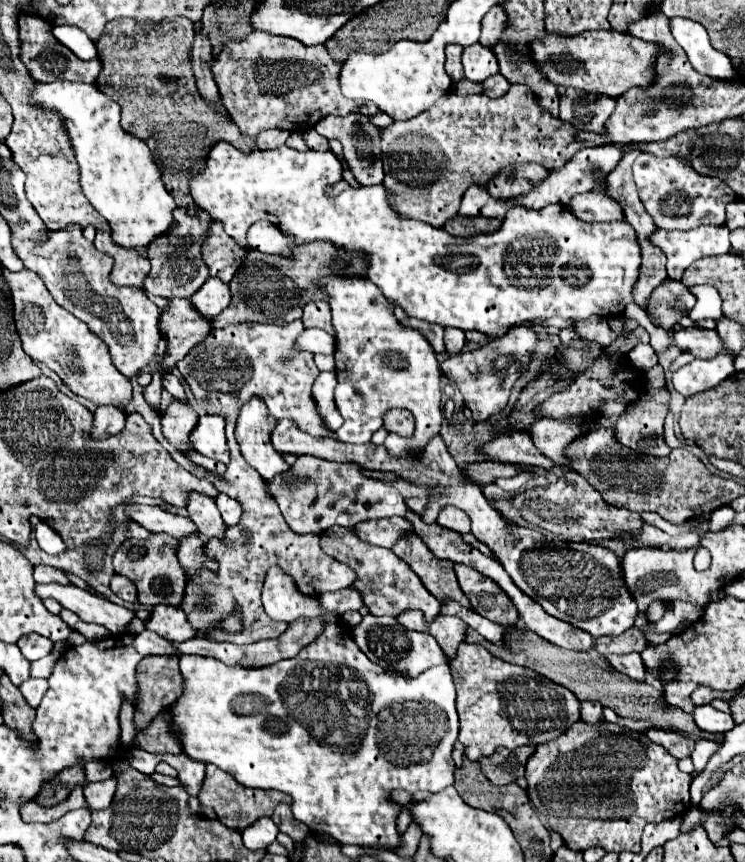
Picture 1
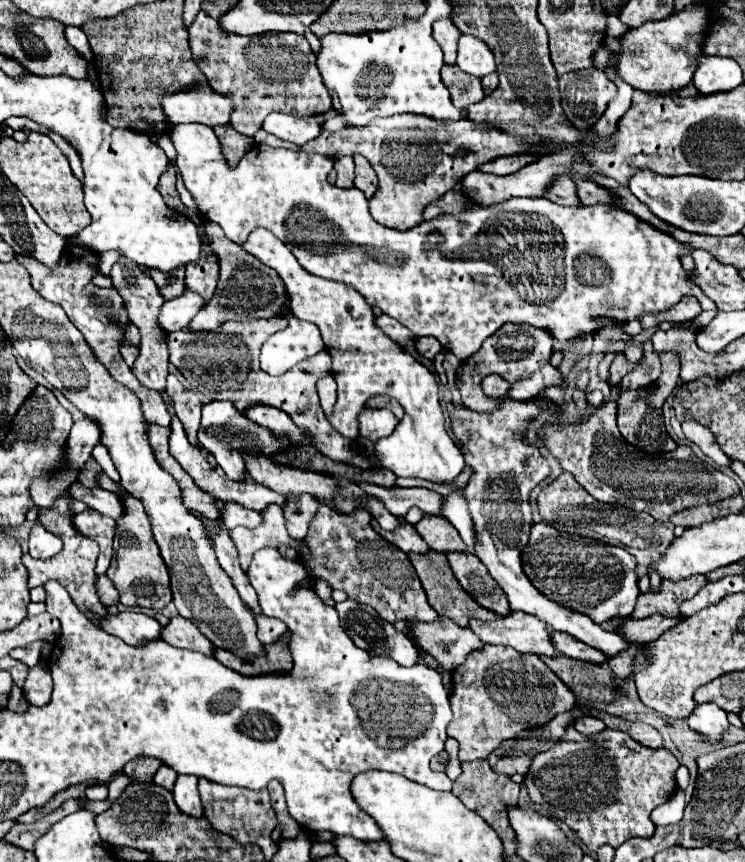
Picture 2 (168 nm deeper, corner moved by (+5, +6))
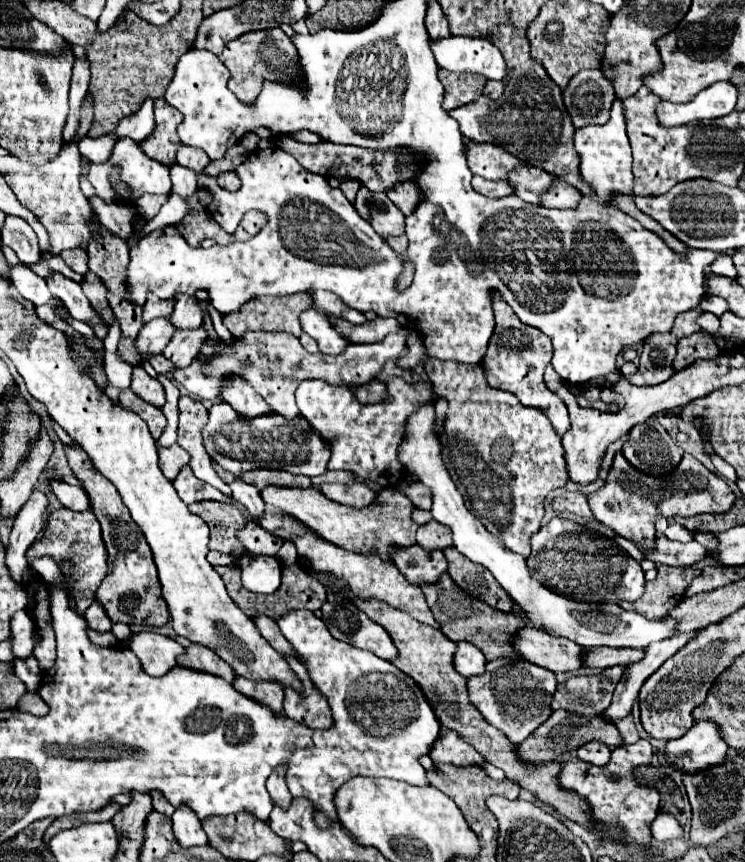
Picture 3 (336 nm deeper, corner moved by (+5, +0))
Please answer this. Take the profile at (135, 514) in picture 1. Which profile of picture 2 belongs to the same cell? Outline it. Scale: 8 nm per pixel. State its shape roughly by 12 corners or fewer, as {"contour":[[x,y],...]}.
{"contour":[[73,483],[73,499],[85,501],[91,509],[121,519],[123,503],[117,493],[87,489]]}

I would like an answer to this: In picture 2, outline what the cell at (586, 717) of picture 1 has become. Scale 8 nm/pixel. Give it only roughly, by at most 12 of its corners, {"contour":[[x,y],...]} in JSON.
{"contour":[[593,715],[575,719],[575,729],[593,737],[605,729],[603,719]]}

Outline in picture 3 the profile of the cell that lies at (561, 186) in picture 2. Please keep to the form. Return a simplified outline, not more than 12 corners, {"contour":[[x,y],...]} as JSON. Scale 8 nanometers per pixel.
{"contour":[[531,165],[513,169],[507,179],[517,197],[539,203],[539,193],[553,181],[547,171]]}

